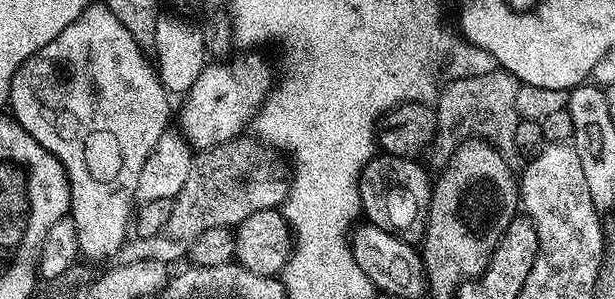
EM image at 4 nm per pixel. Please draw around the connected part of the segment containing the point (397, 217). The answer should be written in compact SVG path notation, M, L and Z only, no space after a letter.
M376 153L363 165L359 174L359 204L366 221L372 226L392 232L411 230L420 225L431 205L432 179L411 158Z

